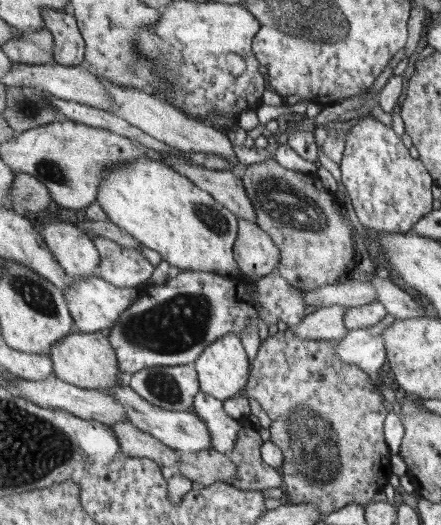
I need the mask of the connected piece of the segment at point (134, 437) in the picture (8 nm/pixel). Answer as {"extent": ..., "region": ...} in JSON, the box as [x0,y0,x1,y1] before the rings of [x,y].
{"extent":[110,421,180,469],"region":[[[120,421],[110,425],[114,431],[122,451],[128,457],[138,457],[138,459],[154,459],[156,463],[162,463],[164,469],[176,469],[180,457],[174,449],[166,447],[162,441],[154,439],[150,433],[140,431],[138,427],[130,425],[128,421]]]}

